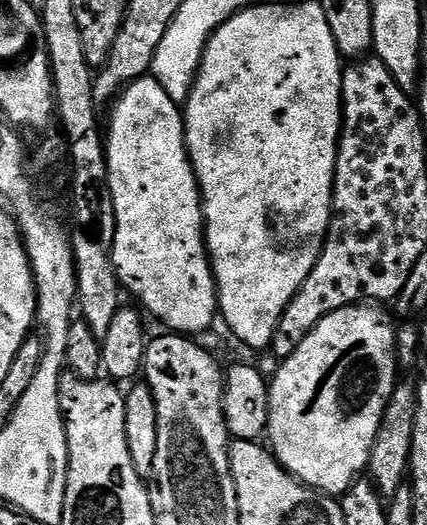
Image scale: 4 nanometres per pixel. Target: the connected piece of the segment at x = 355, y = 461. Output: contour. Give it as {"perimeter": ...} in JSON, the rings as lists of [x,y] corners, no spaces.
{"perimeter":[[[363,302],[361,304],[352,304],[348,308],[341,308],[332,314],[323,316],[322,321],[304,338],[304,342],[300,342],[300,346],[296,346],[293,354],[277,365],[278,373],[275,374],[274,380],[272,376],[268,384],[270,406],[266,414],[264,436],[265,439],[270,439],[268,447],[273,452],[274,459],[302,484],[316,489],[317,492],[325,492],[327,496],[335,498],[341,497],[342,493],[350,489],[350,485],[355,483],[367,471],[370,463],[372,442],[376,442],[376,430],[380,430],[380,418],[384,418],[384,410],[388,406],[388,398],[393,394],[395,383],[399,379],[400,367],[395,356],[396,328],[393,323],[390,325],[389,318],[378,308],[381,307],[371,306],[369,303]]]}

